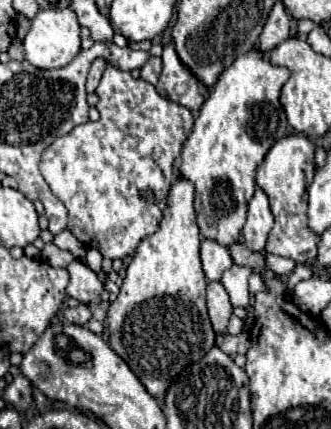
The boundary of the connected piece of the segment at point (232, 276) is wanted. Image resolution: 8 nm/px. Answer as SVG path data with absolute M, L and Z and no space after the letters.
M233 264L233 266L223 274L221 282L223 282L225 290L229 292L233 306L243 306L243 308L245 308L245 306L249 304L251 292L249 292L247 280L249 280L249 276L251 276L253 272L255 272L255 270L249 268L249 266L237 266L237 264Z

